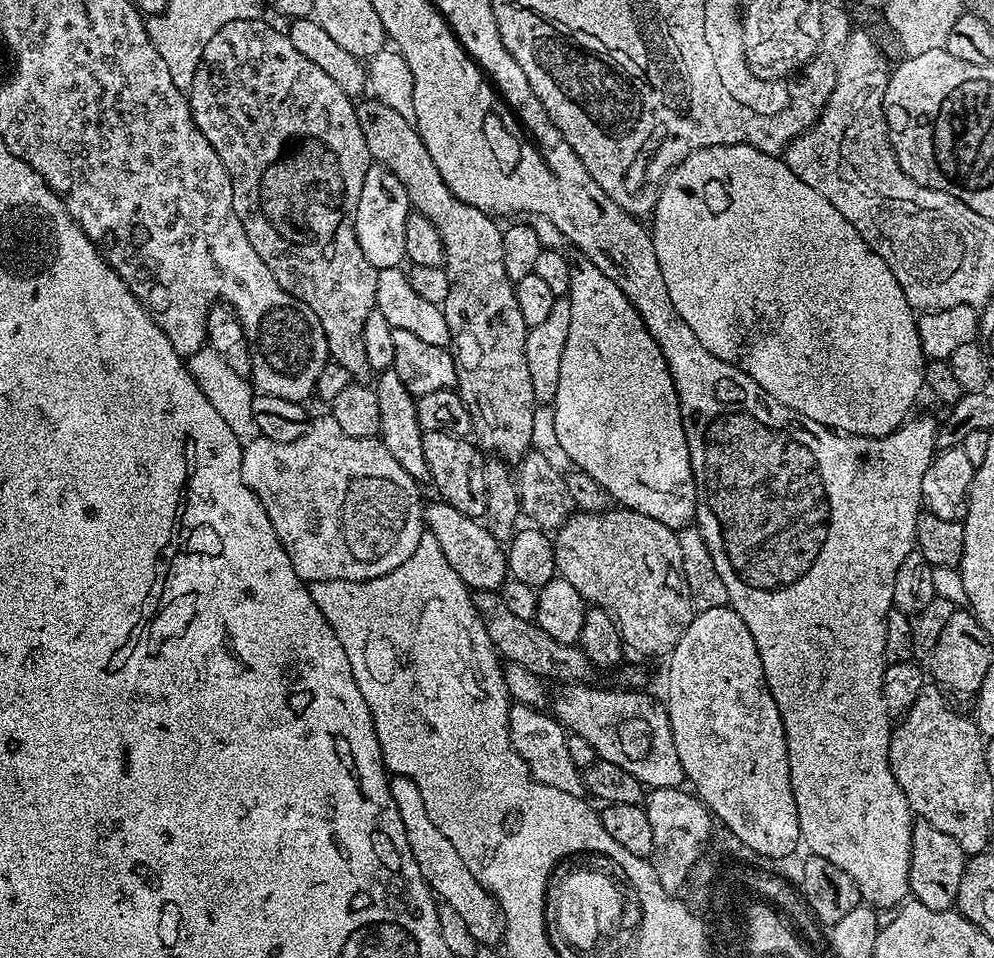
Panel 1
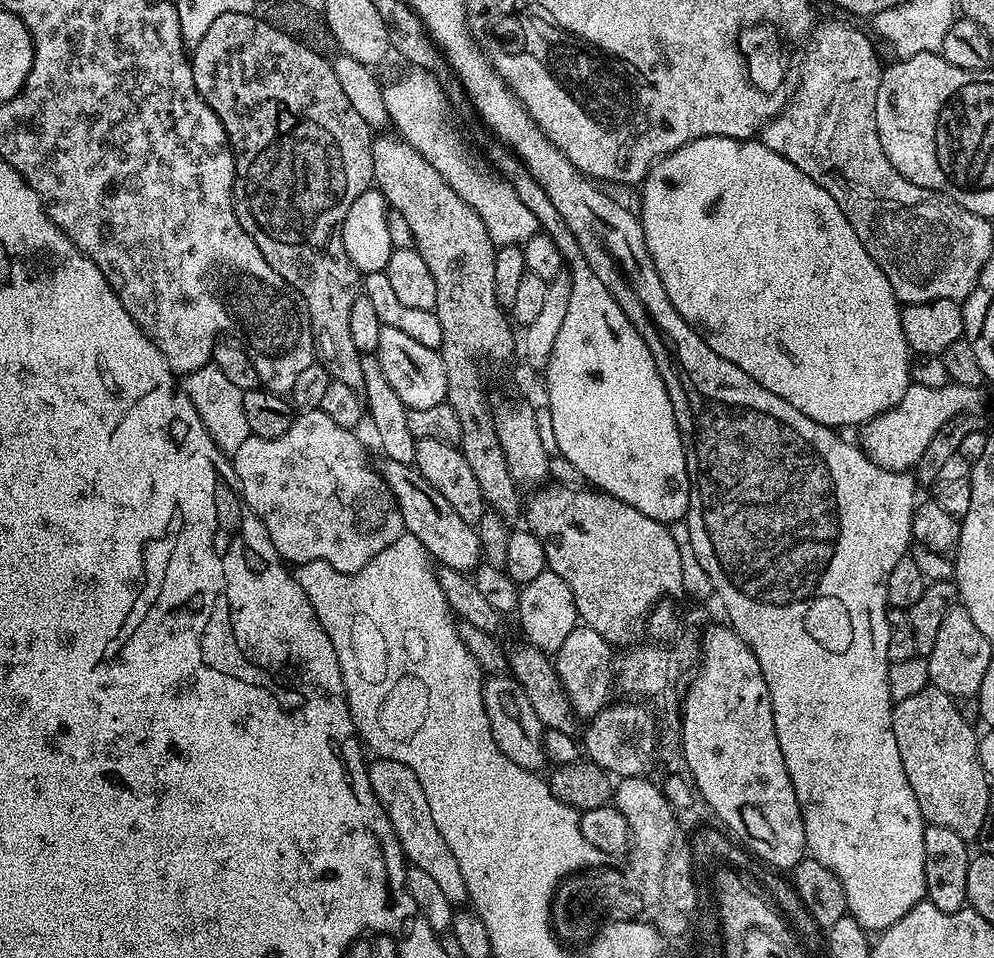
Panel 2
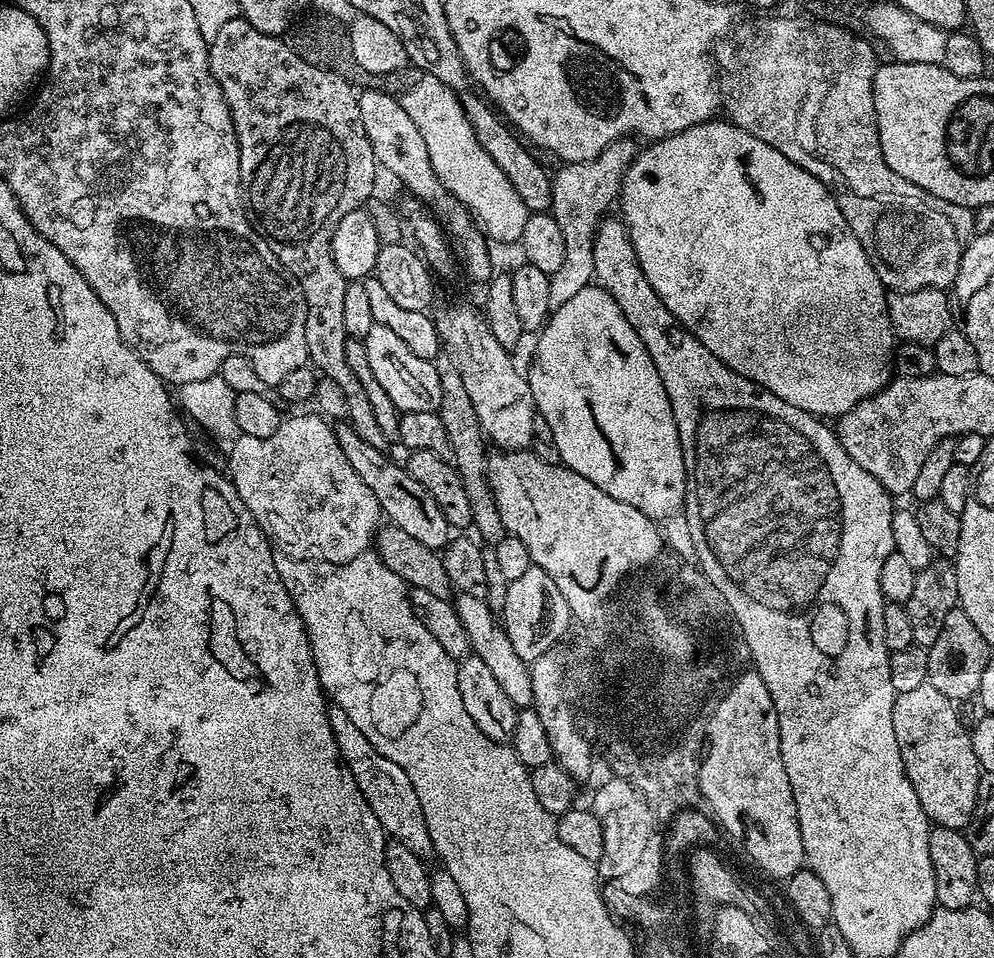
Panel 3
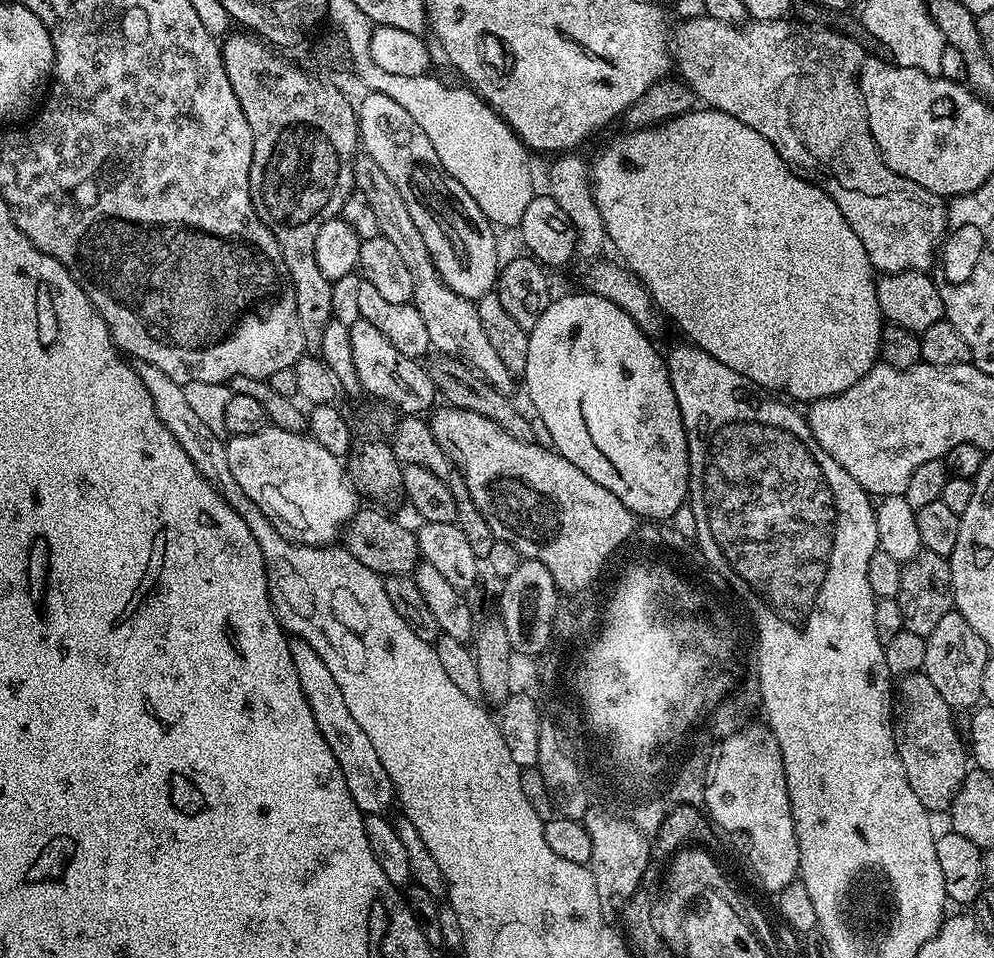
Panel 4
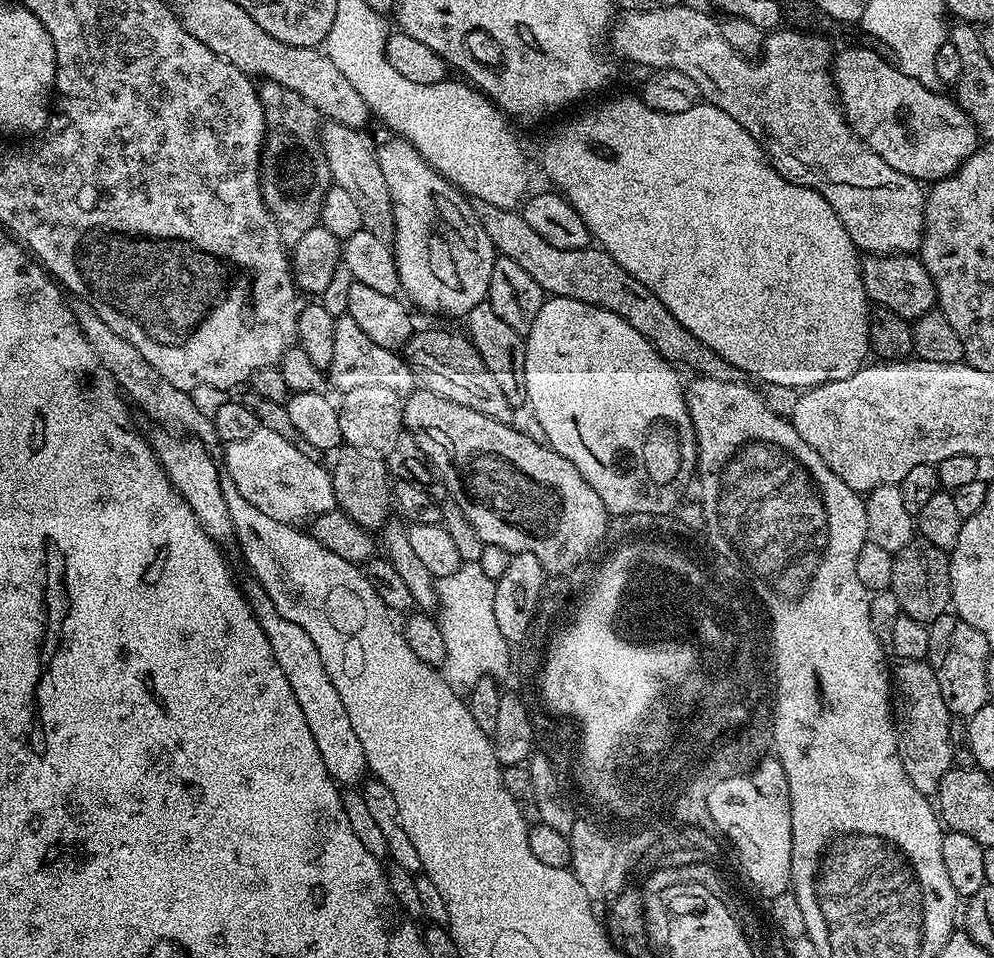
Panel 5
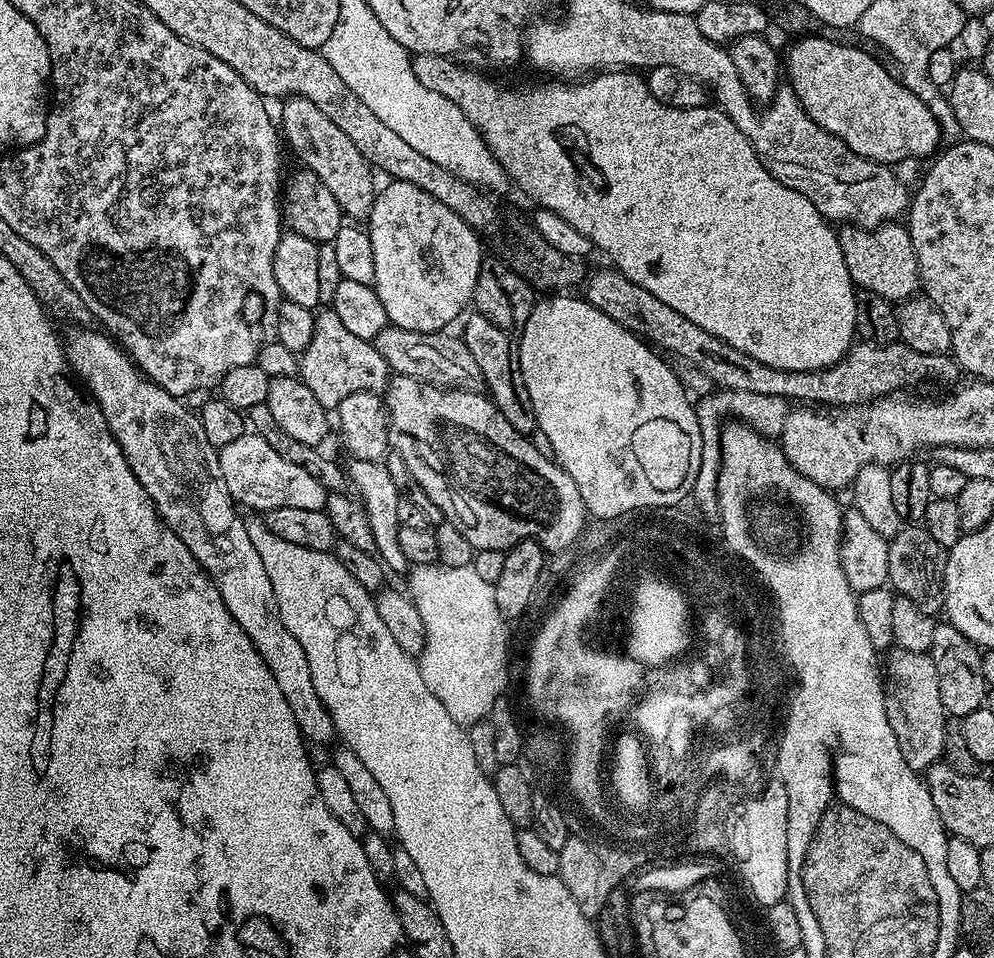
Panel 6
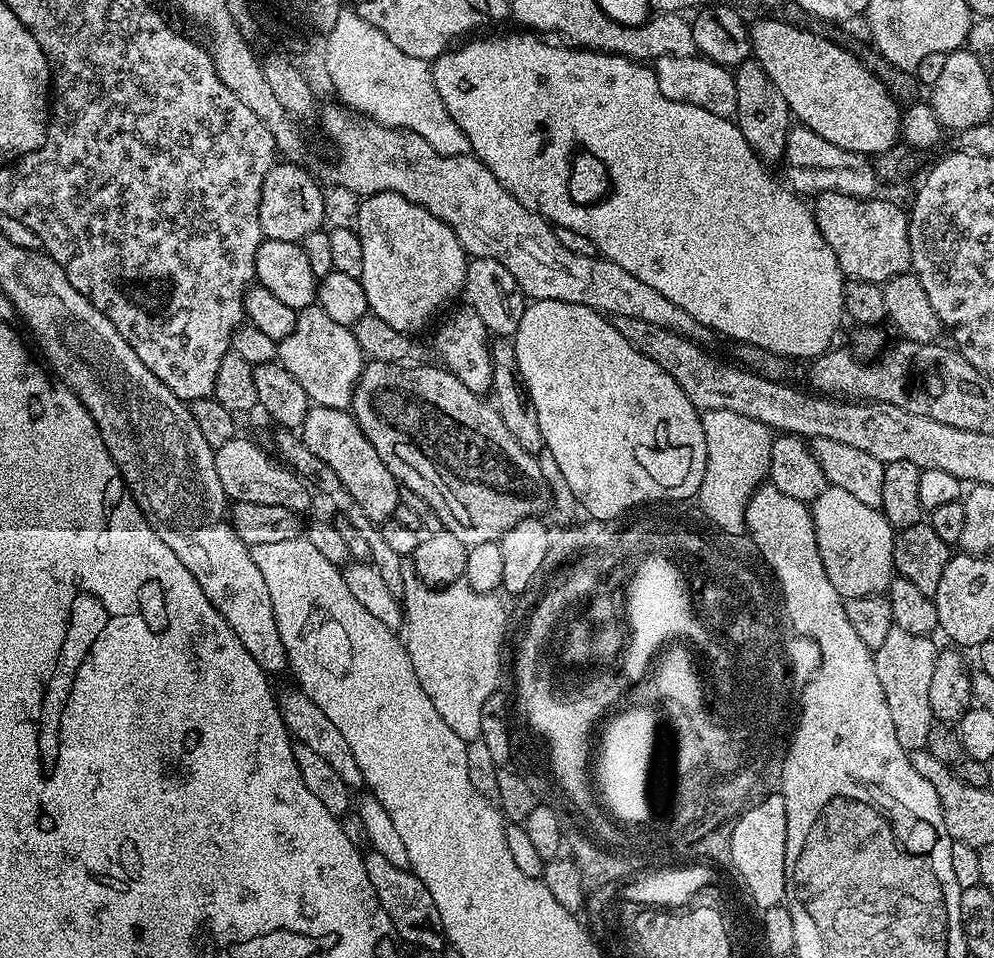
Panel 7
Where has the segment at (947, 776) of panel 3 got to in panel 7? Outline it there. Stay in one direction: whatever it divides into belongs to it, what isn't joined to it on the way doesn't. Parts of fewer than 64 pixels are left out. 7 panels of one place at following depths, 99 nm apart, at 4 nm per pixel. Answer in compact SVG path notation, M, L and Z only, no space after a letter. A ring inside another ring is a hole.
M894 626L890 634L886 634L882 646L874 649L872 658L874 670L878 670L878 682L882 682L882 694L886 694L886 706L890 706L890 718L894 722L894 735L898 738L898 746L902 746L909 754L920 748L927 748L930 730L934 723L930 710L930 678L934 674L938 645L932 639L931 635L910 634L908 630Z

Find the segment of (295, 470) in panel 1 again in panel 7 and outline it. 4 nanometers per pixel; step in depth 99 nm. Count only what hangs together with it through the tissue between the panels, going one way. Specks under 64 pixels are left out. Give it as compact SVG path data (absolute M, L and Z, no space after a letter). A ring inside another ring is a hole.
M233 438L222 447L215 449L218 482L222 482L225 497L232 502L238 500L242 502L262 502L265 506L277 504L278 506L286 506L291 512L304 514L304 511L311 506L312 498L314 498L308 484L304 483L291 468L285 466L279 459L273 458L271 460L254 441L240 439Z

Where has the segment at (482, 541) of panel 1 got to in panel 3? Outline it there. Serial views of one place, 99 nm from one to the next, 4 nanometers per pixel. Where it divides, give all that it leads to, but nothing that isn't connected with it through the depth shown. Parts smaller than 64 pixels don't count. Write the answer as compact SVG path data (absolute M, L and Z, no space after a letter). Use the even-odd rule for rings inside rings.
M337 423L335 429L338 446L342 446L342 452L346 454L350 466L354 466L358 478L362 478L362 482L366 482L366 486L370 486L374 498L378 498L381 513L397 528L406 530L406 534L418 538L418 542L422 542L422 546L430 546L437 550L443 549L450 539L450 525L446 522L446 514L442 514L438 502L434 502L434 498L430 498L430 494L426 494L426 490L422 490L422 485L414 482L414 478L410 478L403 463L395 464L387 456L388 452L385 449L375 449L366 442L366 438L362 438L356 433L356 429L352 427L351 423Z

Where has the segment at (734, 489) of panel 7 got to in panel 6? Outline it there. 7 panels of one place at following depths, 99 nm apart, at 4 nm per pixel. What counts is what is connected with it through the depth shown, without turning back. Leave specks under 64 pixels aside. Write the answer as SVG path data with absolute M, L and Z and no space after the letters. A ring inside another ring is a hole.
M713 391L701 396L695 401L698 426L702 430L702 467L699 483L696 484L696 496L699 496L699 505L707 513L718 509L718 470L720 469L720 433L726 421L731 418L736 422L743 422L756 432L769 438L779 438L782 426L786 426L786 418L790 411L789 401L781 396L770 394L750 394L749 392Z

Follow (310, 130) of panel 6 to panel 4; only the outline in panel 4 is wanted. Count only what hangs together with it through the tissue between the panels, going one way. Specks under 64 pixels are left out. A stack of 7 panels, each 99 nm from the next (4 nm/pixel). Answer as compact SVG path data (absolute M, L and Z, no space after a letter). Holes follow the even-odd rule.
M360 154L357 155L354 163L356 165L355 191L366 194L366 202L370 202L370 206L374 206L374 218L378 218L380 235L390 238L390 243L402 257L402 263L410 270L410 278L414 278L412 305L416 307L418 314L422 314L422 322L430 334L432 348L440 351L441 357L451 358L467 366L483 383L499 390L508 390L514 380L513 372L506 370L506 364L498 358L494 346L490 346L490 338L486 338L486 330L482 330L482 320L478 318L475 303L462 298L460 294L454 294L454 290L450 290L442 282L442 278L430 258L430 252L426 250L426 242L422 242L422 234L418 234L418 226L414 226L414 222L410 219L410 212L406 210L406 202L402 202L402 194L398 194L398 190L394 190L394 182L390 182L390 178L386 178L386 174L382 174L382 169L378 167L378 162L374 162L374 158Z

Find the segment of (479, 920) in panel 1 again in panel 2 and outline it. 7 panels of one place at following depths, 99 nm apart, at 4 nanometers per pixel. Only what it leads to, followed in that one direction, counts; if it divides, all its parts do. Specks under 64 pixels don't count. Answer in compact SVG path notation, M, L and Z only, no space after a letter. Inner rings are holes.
M379 758L369 763L368 773L370 786L374 786L374 794L394 826L405 861L411 867L423 870L440 887L442 894L450 898L453 906L463 905L460 903L468 900L468 891L466 881L462 879L462 869L458 866L458 858L450 854L446 838L442 838L442 834L438 834L438 826L434 826L434 814L430 814L430 802L426 802L426 793L422 790L422 782L418 782L418 774L414 774L410 766L402 766L402 762Z

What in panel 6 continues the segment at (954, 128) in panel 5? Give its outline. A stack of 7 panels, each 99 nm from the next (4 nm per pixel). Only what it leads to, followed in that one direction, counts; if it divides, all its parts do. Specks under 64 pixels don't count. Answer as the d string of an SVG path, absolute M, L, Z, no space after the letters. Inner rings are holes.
M822 34L802 36L791 43L788 60L786 56L786 80L788 74L787 83L792 93L799 98L806 114L822 126L822 130L846 142L854 154L862 154L862 158L879 164L896 166L899 160L912 160L915 156L931 157L941 147L940 127L934 114L922 106L922 98L915 96L901 80L888 73L883 63L875 60L877 57L873 53L864 51L855 43L840 44L836 40L827 40Z

